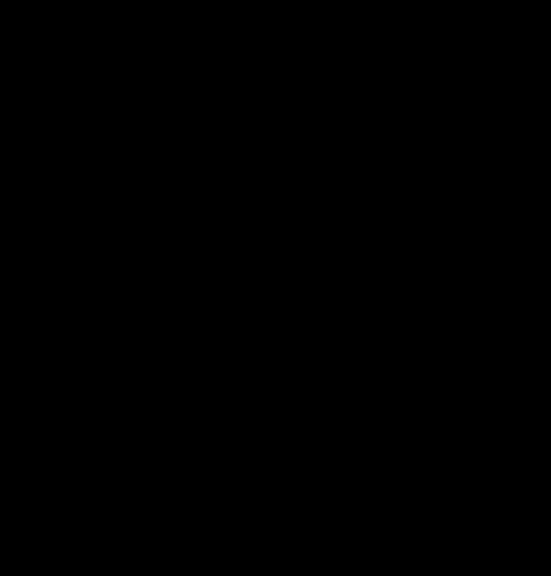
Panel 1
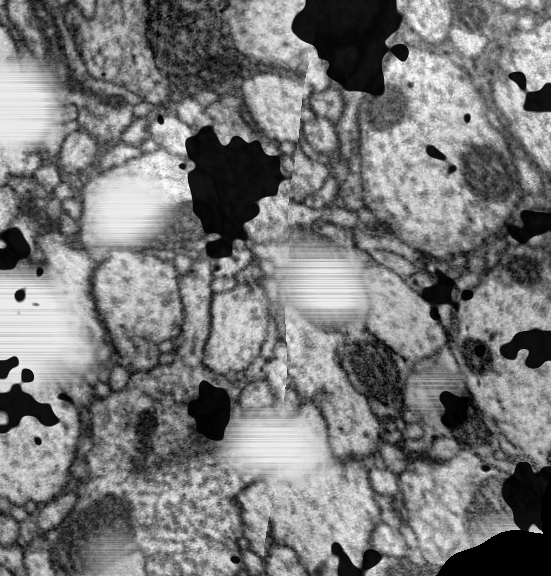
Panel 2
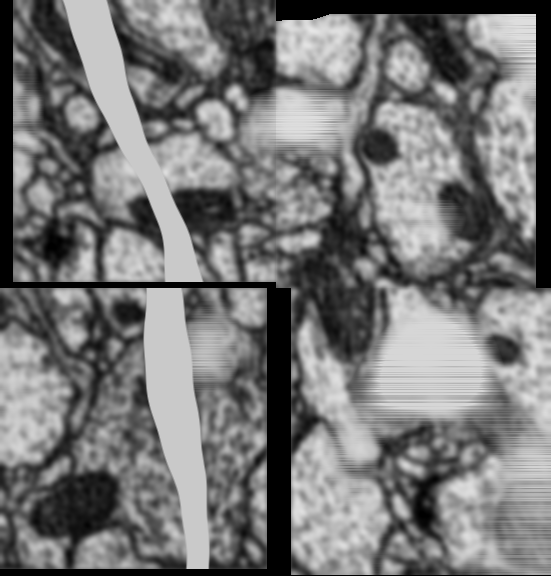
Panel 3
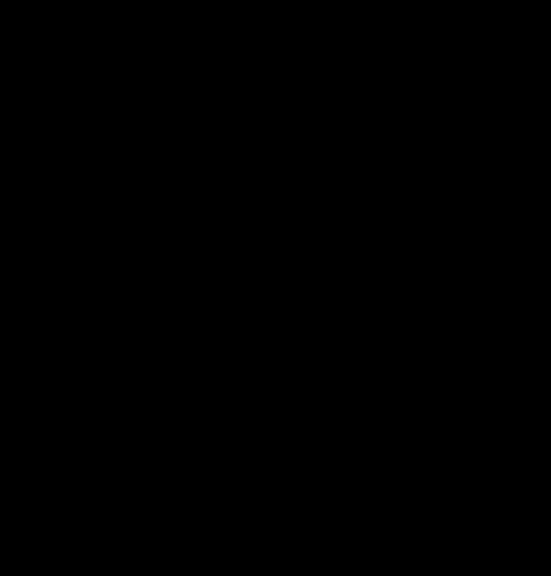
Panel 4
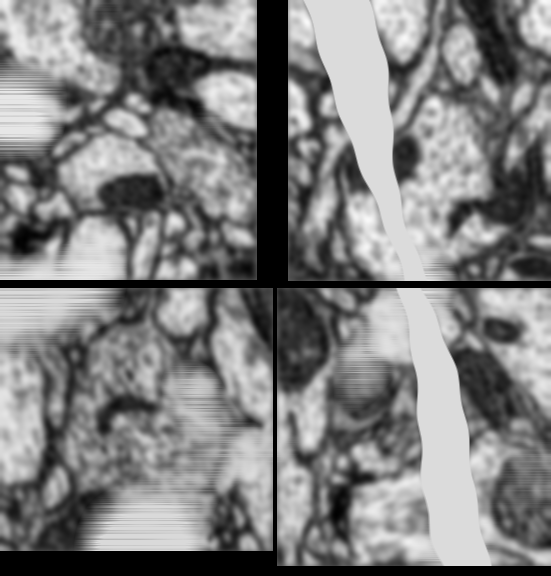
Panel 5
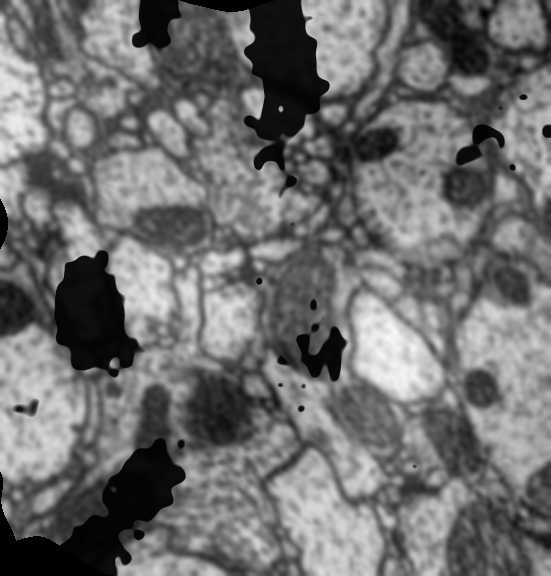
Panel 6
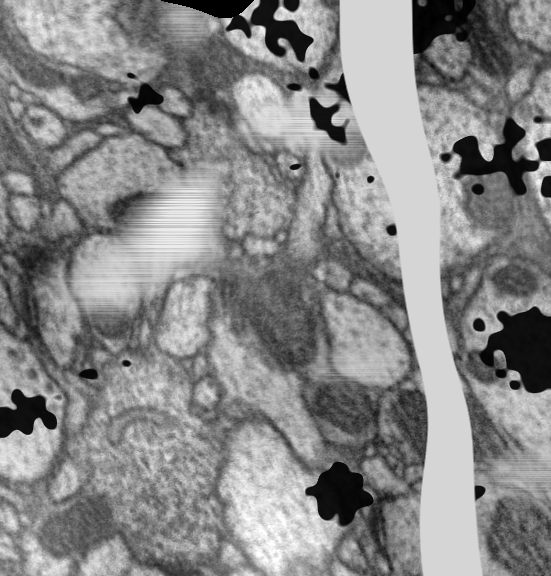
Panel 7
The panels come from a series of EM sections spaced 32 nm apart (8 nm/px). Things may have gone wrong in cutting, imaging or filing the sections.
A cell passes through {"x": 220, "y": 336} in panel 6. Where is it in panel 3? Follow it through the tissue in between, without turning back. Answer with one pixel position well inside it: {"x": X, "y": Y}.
{"x": 252, "y": 300}

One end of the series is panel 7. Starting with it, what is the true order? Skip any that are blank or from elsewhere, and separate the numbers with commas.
7, 5, 3, 2, 6

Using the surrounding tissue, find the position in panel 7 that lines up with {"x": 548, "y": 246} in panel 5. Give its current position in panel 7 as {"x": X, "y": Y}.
{"x": 533, "y": 253}

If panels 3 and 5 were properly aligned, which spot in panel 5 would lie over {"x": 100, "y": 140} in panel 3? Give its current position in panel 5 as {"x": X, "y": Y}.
{"x": 60, "y": 148}

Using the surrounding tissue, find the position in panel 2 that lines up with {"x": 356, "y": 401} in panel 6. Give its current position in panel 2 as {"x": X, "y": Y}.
{"x": 366, "y": 353}

